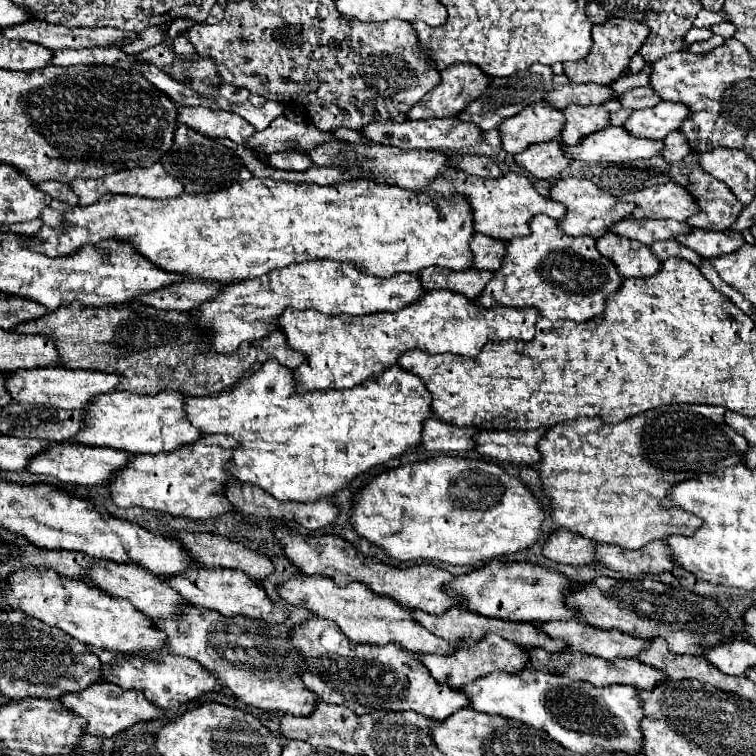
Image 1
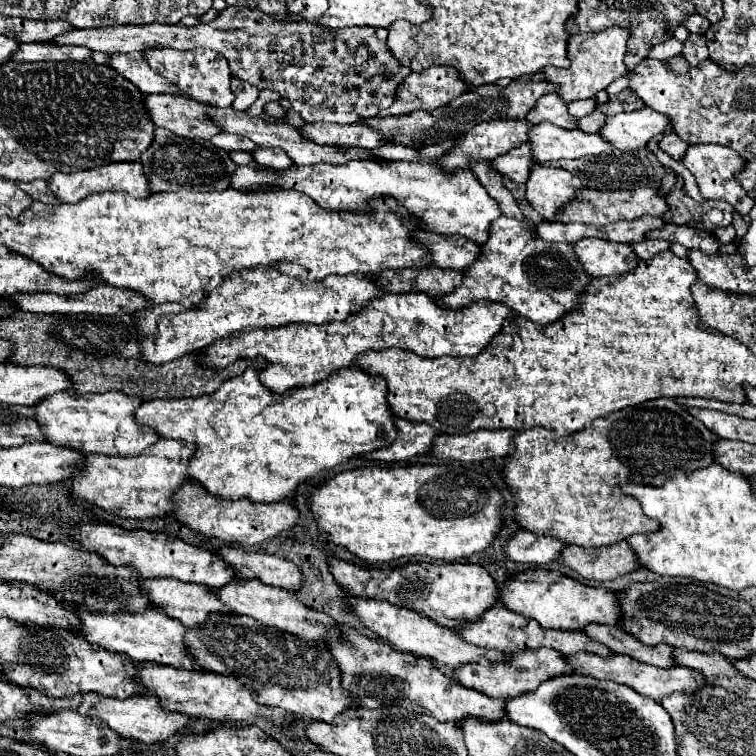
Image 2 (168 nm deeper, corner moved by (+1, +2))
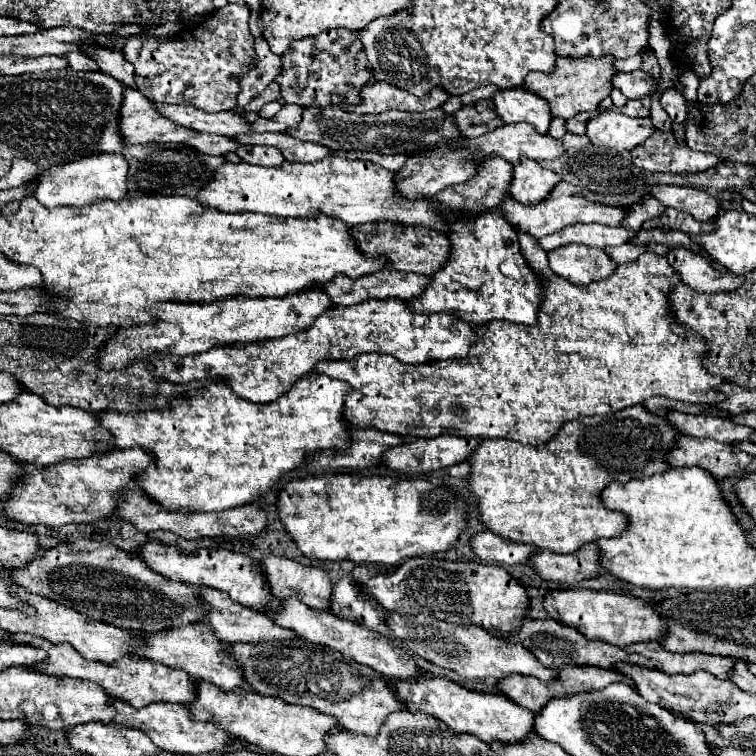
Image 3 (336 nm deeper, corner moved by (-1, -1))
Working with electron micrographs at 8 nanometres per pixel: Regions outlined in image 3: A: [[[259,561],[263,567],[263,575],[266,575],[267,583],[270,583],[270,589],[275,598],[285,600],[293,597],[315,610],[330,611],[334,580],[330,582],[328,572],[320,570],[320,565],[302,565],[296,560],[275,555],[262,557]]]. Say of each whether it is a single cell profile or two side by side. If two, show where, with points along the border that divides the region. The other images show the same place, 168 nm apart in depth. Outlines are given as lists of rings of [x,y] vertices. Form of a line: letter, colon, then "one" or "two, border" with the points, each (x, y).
A: one

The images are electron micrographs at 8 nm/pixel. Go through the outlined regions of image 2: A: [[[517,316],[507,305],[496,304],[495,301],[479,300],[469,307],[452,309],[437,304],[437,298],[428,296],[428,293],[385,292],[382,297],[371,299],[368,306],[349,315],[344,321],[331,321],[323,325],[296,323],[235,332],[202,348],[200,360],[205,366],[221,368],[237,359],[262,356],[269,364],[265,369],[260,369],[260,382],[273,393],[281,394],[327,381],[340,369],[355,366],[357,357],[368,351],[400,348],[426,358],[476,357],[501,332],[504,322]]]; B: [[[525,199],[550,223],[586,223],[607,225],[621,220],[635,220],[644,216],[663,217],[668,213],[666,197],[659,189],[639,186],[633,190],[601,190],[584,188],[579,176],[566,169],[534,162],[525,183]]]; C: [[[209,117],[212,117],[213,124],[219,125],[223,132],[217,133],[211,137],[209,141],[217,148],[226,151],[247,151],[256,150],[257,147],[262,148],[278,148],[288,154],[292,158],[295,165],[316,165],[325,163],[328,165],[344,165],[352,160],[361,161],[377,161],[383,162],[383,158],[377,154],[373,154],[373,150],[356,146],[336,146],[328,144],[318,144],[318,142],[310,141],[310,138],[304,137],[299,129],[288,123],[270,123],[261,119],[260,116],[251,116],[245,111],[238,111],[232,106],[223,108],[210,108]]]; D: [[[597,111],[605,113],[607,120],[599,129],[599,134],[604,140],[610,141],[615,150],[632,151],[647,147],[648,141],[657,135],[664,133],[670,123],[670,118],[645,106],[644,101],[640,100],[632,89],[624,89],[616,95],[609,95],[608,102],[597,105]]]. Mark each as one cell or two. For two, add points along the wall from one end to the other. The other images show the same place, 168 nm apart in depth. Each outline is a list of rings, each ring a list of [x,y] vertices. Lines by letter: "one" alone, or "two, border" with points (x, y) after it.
A: one
B: two, border (585, 188), (579, 190), (574, 200), (560, 210), (553, 219), (555, 221)
C: two, border (223, 132), (243, 135), (257, 146)
D: two, border (645, 106), (626, 111), (607, 116)

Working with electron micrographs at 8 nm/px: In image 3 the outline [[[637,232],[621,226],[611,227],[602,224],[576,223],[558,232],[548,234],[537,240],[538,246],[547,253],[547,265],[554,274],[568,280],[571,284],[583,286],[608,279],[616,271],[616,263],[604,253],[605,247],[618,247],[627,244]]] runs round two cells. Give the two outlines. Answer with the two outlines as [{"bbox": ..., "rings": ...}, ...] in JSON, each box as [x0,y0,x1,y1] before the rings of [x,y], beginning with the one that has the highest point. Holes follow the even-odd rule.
[{"bbox":[537,223,637,253],"rings":[[[576,223],[539,238],[537,243],[546,253],[572,243],[604,249],[627,244],[636,234],[637,232],[626,229],[622,225],[611,227],[594,223]]]},{"bbox":[547,243,617,286],"rings":[[[578,243],[566,244],[548,252],[547,265],[557,276],[579,286],[608,279],[617,267],[603,248]]]}]

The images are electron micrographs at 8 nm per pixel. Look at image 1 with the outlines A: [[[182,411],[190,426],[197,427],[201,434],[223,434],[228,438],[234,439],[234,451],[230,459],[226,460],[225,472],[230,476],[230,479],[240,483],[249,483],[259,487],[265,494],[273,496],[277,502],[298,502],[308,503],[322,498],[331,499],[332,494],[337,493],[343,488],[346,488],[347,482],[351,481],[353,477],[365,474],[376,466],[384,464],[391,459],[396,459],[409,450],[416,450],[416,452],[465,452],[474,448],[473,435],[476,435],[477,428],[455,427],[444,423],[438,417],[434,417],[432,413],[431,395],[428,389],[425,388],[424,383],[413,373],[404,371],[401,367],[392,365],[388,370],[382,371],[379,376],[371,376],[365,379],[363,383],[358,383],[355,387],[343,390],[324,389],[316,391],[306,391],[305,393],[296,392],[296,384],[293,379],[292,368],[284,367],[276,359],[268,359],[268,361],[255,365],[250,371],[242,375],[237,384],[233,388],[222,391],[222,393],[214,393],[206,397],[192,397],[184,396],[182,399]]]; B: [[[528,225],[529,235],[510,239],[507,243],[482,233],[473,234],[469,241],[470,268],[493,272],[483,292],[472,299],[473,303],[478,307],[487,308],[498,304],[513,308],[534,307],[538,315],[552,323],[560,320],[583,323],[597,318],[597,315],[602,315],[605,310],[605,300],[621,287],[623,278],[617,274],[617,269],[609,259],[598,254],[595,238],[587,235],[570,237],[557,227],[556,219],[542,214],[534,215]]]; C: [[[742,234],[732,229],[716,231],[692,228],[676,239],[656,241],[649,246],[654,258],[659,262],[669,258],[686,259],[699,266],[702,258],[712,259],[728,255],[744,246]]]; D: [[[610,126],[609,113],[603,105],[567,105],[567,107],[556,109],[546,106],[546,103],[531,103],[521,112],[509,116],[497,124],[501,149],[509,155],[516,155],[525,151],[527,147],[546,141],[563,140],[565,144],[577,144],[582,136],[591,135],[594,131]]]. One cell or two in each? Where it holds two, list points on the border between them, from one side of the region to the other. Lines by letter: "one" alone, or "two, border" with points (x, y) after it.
A: two, border (432, 416), (428, 417), (421, 424), (421, 438), (416, 449)
B: two, border (507, 243), (500, 264), (493, 272)
C: two, border (676, 239), (680, 244), (688, 246), (702, 257)
D: two, border (560, 109), (562, 123), (558, 133), (559, 138)

